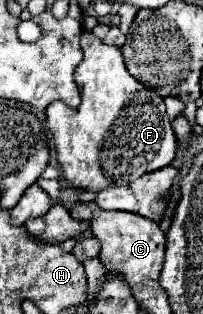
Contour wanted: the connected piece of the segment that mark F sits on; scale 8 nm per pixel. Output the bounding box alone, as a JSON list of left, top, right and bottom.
[47,30,175,192]

